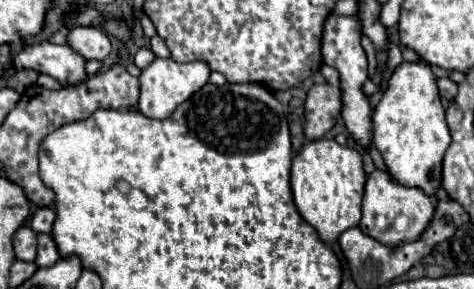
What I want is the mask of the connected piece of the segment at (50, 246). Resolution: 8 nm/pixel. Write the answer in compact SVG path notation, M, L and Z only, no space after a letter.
M40 233L38 235L38 255L36 255L34 263L38 267L48 267L48 265L54 265L58 259L60 259L60 255L58 255L58 249L54 245L54 239L50 235Z

